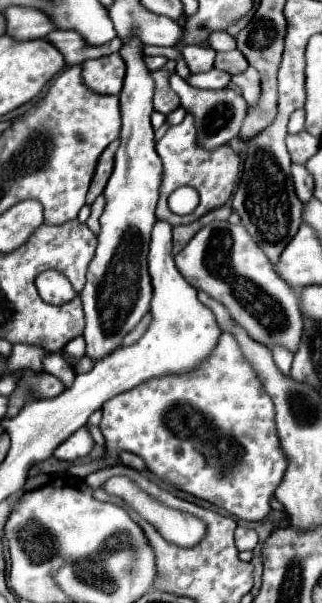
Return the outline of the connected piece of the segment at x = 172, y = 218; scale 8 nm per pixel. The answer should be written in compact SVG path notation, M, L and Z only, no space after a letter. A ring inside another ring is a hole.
M186 113L184 121L180 125L172 125L168 129L168 133L156 143L156 151L158 151L158 155L162 157L162 163L164 163L164 183L160 187L160 201L158 201L158 207L156 207L156 219L162 219L162 221L170 223L172 227L188 225L188 223L200 219L204 213L208 213L216 207L222 207L230 199L230 195L234 193L234 189L238 185L240 155L230 145L220 145L212 151L200 147L198 139L196 139L194 117L190 113ZM184 185L194 187L198 191L200 205L194 209L194 213L190 213L186 217L180 217L180 215L174 215L168 209L168 195L172 191L176 191L178 187L184 187Z

